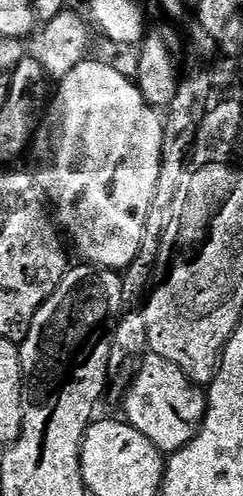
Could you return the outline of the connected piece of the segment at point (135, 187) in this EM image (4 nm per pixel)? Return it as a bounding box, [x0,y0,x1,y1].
[34,28,181,269]

